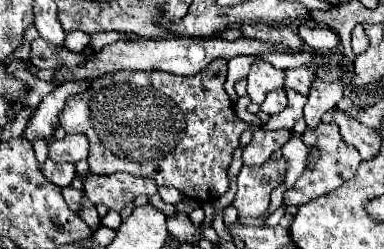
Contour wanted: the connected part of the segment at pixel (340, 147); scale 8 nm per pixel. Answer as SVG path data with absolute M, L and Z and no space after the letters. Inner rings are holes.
M319 123L315 129L305 129L301 139L303 139L303 143L309 149L317 149L319 151L319 161L309 163L307 169L305 169L305 175L299 177L297 183L291 189L285 191L285 195L283 195L285 205L295 205L295 207L311 201L311 197L319 197L319 195L329 193L329 191L337 189L339 185L343 185L345 181L349 181L355 175L355 171L357 171L357 167L361 163L361 157L359 157L357 149L347 145L341 139L339 127L335 123Z

